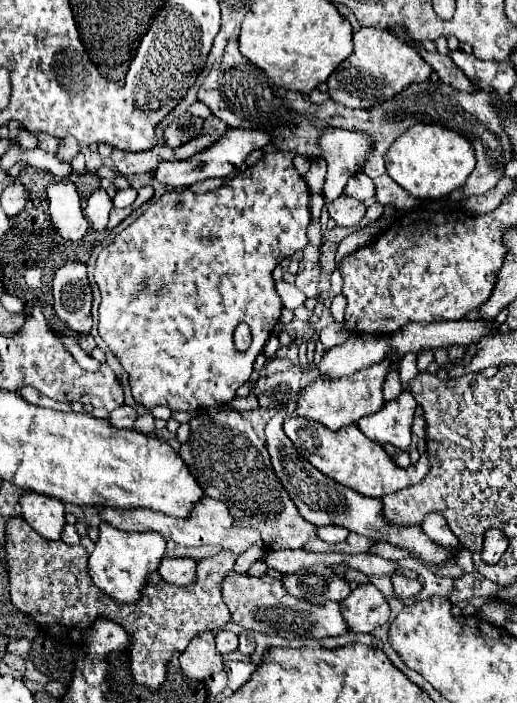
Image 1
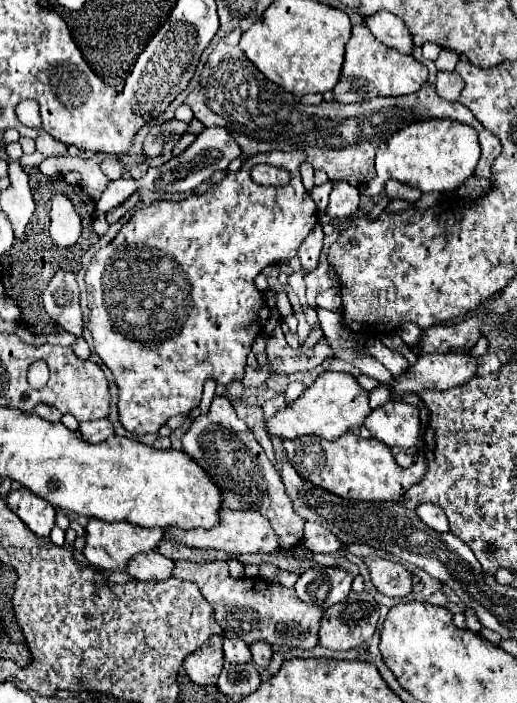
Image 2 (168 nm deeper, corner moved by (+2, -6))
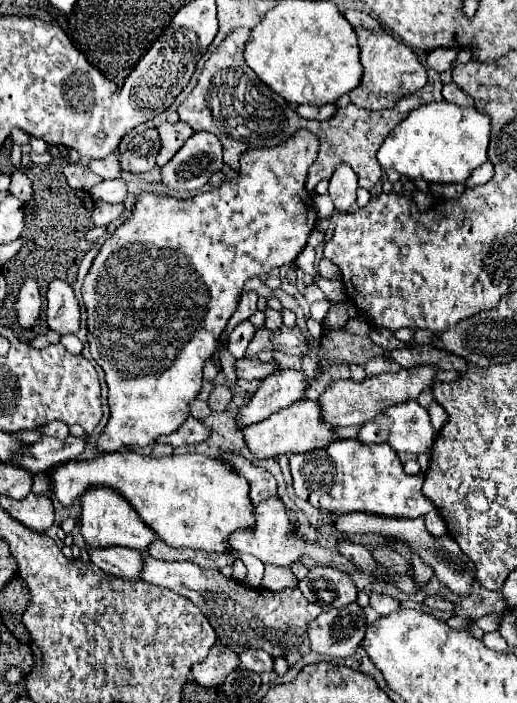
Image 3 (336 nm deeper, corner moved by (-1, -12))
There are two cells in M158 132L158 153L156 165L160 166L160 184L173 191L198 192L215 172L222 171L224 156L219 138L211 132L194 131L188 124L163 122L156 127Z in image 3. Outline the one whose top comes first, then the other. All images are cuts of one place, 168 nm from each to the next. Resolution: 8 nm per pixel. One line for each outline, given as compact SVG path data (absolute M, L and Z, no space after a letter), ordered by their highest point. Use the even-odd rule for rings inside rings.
M163 122L156 127L158 132L158 153L156 165L163 167L180 150L187 138L193 135L193 129L188 124L171 124Z
M205 130L193 131L193 135L187 138L177 154L165 166L160 167L161 179L159 182L166 188L173 189L173 191L189 190L198 192L199 188L205 186L215 172L222 171L223 165L224 156L219 138Z

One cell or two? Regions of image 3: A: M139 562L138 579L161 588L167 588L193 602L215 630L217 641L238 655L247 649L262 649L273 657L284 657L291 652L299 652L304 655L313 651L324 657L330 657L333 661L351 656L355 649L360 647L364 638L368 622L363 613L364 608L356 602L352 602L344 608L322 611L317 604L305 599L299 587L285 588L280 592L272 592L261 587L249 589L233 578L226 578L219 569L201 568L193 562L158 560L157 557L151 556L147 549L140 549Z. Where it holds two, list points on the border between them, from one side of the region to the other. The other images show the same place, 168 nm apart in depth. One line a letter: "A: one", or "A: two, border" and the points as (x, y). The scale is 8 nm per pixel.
A: two, border (321, 610), (306, 624), (305, 635), (308, 638), (311, 650)

